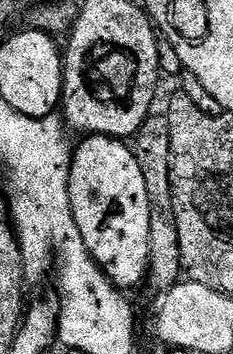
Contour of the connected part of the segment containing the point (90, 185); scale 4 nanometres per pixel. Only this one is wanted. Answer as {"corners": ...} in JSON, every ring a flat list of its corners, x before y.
{"corners":[[91,134,80,139,81,143,76,143,71,154,69,163,69,199,71,208,75,216,75,224,83,236,83,244,87,244,87,252,95,261,103,273,108,276,113,285,122,291,129,292,132,286,137,286,140,282,146,281,149,272,149,237,151,236,151,200,147,200,147,184,143,181,143,172,139,172,139,164,135,160,132,149,124,141,116,138,109,138,106,134]]}

